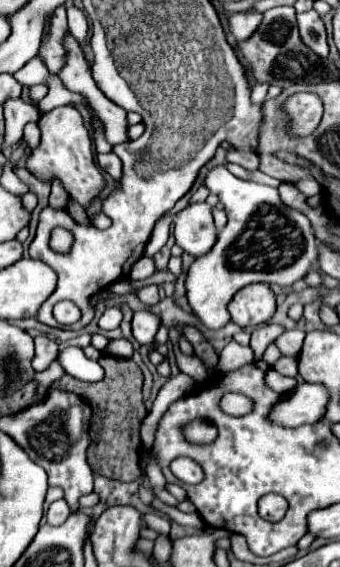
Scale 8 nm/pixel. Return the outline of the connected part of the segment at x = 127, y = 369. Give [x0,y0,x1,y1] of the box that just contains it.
[51,354,147,482]

